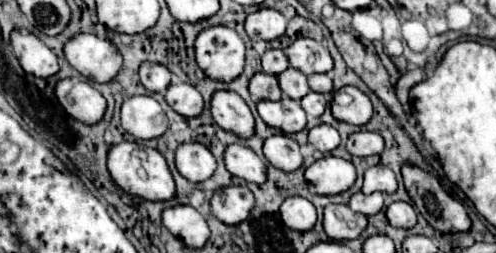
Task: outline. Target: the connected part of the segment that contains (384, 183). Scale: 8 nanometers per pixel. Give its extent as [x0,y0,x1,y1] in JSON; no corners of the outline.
[363,165,397,193]

